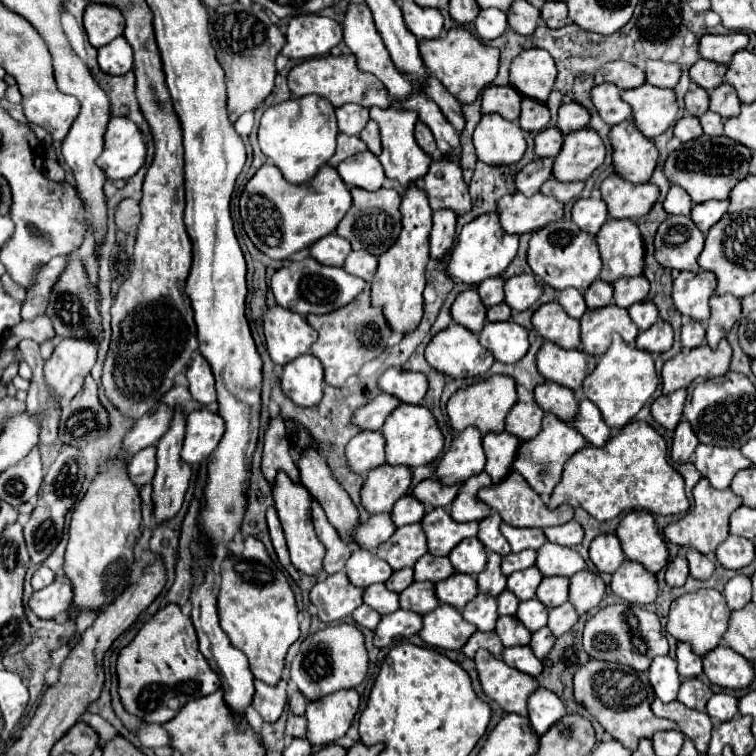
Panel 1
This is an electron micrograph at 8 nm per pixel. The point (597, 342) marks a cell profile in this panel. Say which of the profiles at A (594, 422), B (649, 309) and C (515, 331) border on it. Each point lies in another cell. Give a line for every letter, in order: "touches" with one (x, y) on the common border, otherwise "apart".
A: apart
B: touches (632, 320)
C: apart

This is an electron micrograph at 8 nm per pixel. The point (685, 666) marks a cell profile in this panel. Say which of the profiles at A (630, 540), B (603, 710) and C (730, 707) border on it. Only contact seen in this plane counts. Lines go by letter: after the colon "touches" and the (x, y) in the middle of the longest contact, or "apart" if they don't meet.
A: apart
B: apart
C: apart

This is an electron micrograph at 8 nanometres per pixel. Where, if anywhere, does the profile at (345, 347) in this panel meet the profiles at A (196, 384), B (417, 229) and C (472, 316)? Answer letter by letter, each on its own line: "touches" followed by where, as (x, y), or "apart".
A: apart
B: touches (381, 308)
C: apart

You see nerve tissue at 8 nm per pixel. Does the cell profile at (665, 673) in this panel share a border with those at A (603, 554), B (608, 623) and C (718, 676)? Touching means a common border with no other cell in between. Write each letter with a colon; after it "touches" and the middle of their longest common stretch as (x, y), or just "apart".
A: apart
B: touches (654, 658)
C: apart

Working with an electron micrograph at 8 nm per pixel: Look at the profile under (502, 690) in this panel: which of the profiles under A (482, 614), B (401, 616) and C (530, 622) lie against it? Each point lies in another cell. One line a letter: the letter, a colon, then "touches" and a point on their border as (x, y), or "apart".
A: apart
B: apart
C: apart

